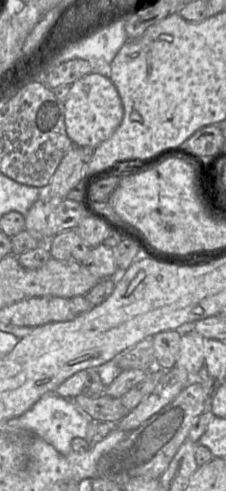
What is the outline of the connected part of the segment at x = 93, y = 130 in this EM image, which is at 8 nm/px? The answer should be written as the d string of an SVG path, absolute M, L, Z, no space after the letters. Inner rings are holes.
M90 73L75 81L64 105L66 132L74 146L97 147L112 136L124 116L124 107L116 86L108 76L101 73Z

